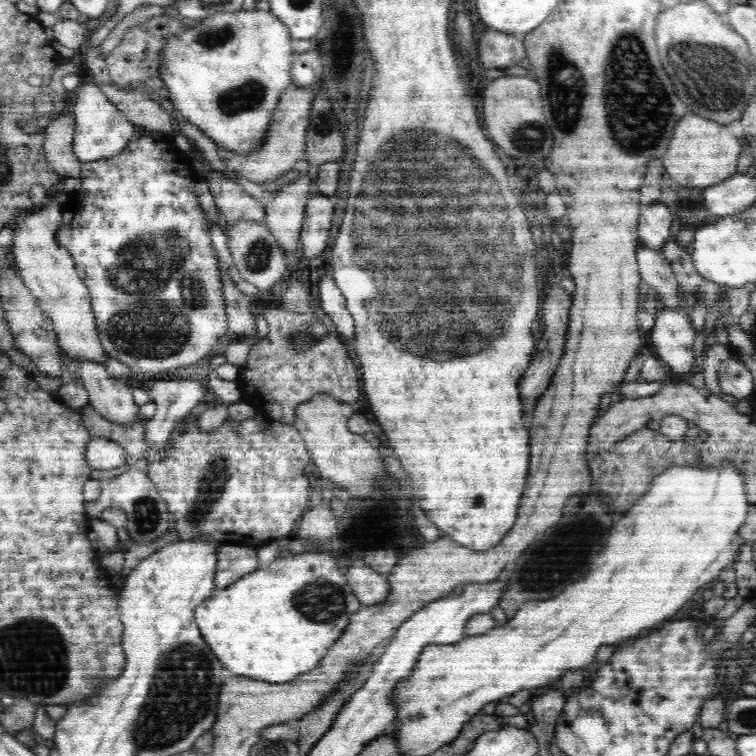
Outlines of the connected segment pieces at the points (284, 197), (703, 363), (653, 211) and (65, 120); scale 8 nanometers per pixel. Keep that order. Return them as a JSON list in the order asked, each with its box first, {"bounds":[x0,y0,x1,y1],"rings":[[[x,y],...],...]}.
[{"bounds":[265,176,312,256],"rings":[[[300,176],[296,182],[277,190],[272,202],[265,204],[265,223],[280,243],[286,256],[298,248],[307,199],[312,195],[312,179]]]},{"bounds":[700,340,738,406],"rings":[[[711,340],[704,350],[703,357],[700,360],[700,366],[703,371],[705,384],[711,393],[734,406],[734,403],[738,403],[738,400],[734,396],[727,396],[722,392],[718,378],[720,364],[730,357],[732,357],[732,353],[728,346],[721,346],[720,343]]]},{"bounds":[638,203,672,250],"rings":[[[664,203],[646,205],[640,216],[638,226],[639,244],[645,248],[661,250],[670,240],[670,228],[672,228],[672,216]]]},{"bounds":[44,111,83,177],"rings":[[[72,111],[57,117],[44,132],[44,156],[54,171],[65,177],[78,177],[83,162],[74,155],[75,120]]]}]

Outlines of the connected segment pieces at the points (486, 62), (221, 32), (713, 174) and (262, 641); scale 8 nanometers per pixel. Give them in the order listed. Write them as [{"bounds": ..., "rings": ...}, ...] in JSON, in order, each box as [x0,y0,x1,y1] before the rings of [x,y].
[{"bounds":[478,28,524,68],"rings":[[[488,28],[481,32],[478,40],[478,56],[484,68],[508,68],[518,64],[524,54],[523,36]]]},{"bounds":[160,11,294,156],"rings":[[[270,11],[218,12],[218,14],[210,14],[210,16],[198,19],[201,20],[200,28],[196,28],[196,32],[192,32],[192,36],[188,36],[188,40],[184,40],[184,44],[172,44],[172,52],[168,52],[168,60],[166,60],[168,64],[160,64],[160,79],[163,80],[168,89],[169,100],[183,117],[186,117],[190,123],[195,124],[218,147],[226,148],[228,151],[235,152],[236,155],[248,156],[250,152],[256,151],[256,148],[262,146],[264,136],[267,136],[268,133],[268,126],[271,124],[272,112],[275,112],[280,96],[292,85],[290,74],[291,56],[294,54],[291,46],[292,37],[290,37],[286,24]]]},{"bounds":[664,114,742,188],"rings":[[[686,114],[676,124],[668,152],[664,154],[664,168],[677,184],[689,188],[709,188],[736,174],[742,149],[741,138],[730,132],[726,125],[704,120],[696,114]]]},{"bounds":[195,548,362,683],"rings":[[[314,548],[306,554],[276,558],[274,562],[246,573],[226,588],[216,590],[212,598],[196,606],[195,621],[204,641],[216,653],[223,667],[235,676],[285,683],[317,668],[328,648],[339,640],[351,616],[360,608],[362,603],[348,585],[347,576],[338,570],[336,558]]]}]

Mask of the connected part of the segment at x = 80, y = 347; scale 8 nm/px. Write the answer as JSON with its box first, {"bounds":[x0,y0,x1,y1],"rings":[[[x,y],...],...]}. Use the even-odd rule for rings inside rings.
{"bounds":[9,200,108,364],"rings":[[[52,200],[36,213],[27,214],[12,225],[13,244],[9,246],[9,258],[24,284],[39,300],[42,310],[53,322],[54,332],[61,350],[65,351],[74,364],[91,360],[104,364],[108,353],[96,338],[96,317],[92,312],[88,285],[78,276],[71,254],[57,238],[65,219],[63,205]],[[68,336],[90,336],[90,338],[68,338]]]}

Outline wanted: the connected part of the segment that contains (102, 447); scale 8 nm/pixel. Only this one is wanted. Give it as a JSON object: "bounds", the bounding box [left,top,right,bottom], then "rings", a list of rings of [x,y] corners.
{"bounds":[85,437,128,470],"rings":[[[91,437],[85,448],[89,467],[94,470],[108,470],[125,464],[128,458],[124,449],[104,437]]]}

